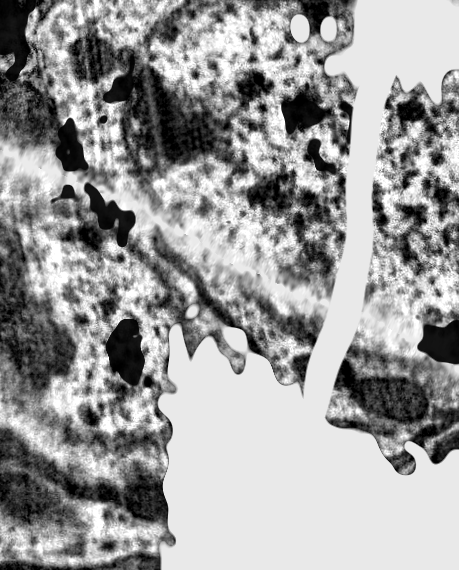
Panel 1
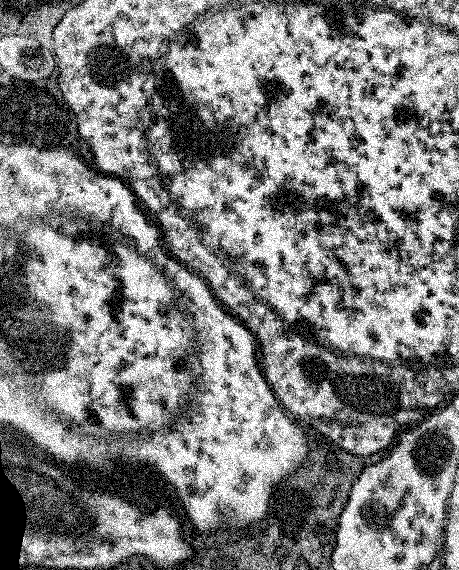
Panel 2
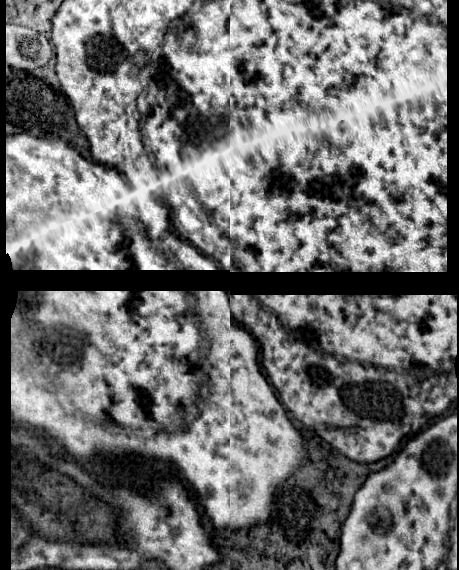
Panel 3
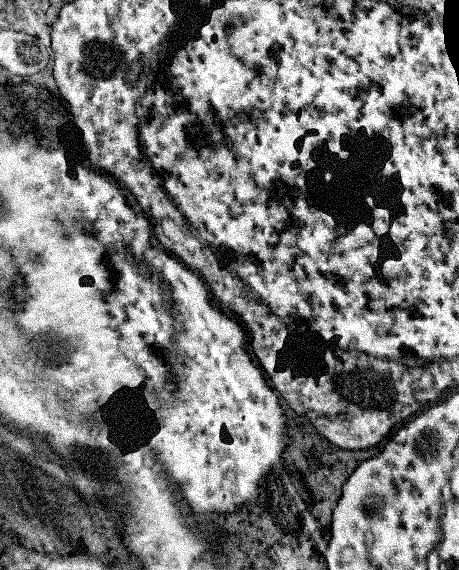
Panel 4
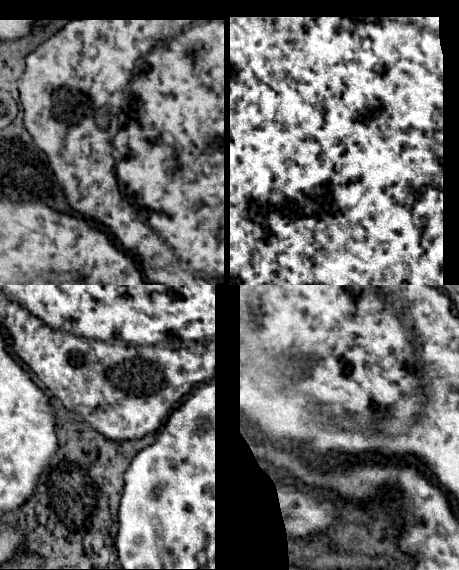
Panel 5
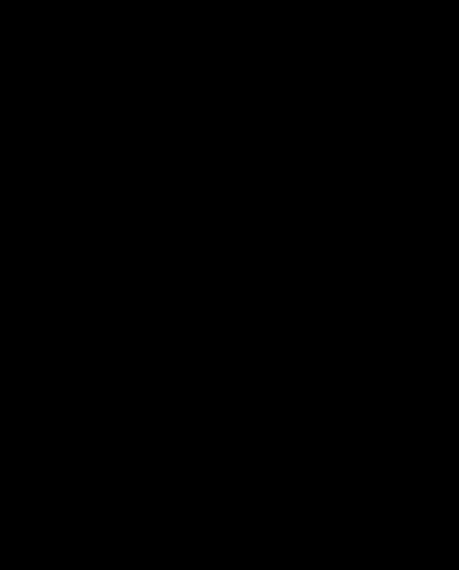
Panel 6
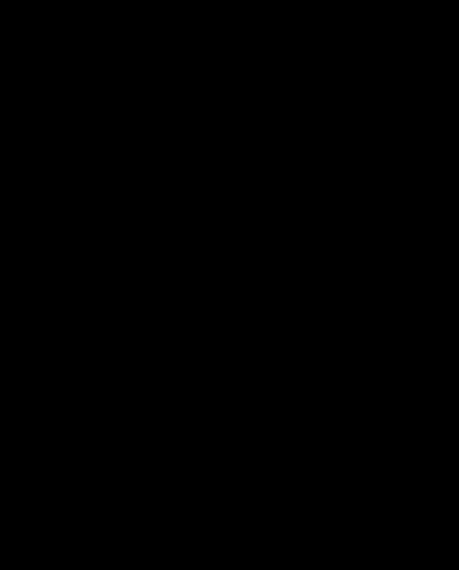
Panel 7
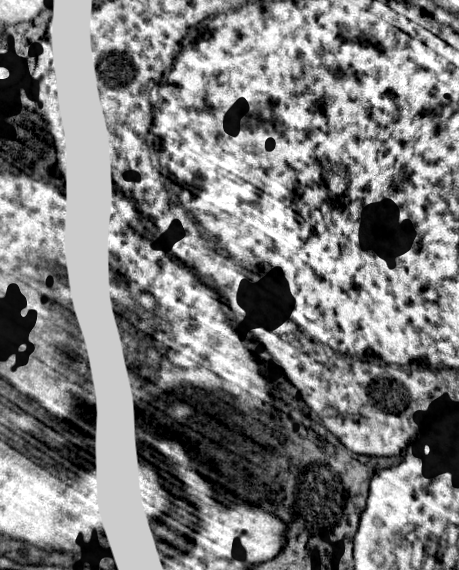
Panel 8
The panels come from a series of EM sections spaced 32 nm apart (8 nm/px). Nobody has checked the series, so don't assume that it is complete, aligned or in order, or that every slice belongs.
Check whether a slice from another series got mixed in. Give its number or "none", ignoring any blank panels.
none

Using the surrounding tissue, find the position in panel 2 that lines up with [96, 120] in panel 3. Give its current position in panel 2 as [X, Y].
[98, 132]

